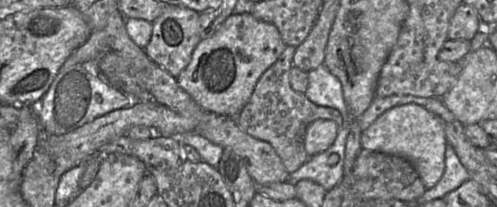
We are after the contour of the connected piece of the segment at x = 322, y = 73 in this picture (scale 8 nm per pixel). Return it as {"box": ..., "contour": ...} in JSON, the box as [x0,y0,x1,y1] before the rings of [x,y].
{"box":[305,64,352,127],"contour":[[[323,64],[308,72],[308,87],[305,96],[318,106],[337,109],[343,119],[343,127],[352,123],[352,117],[343,96],[341,82]]]}

